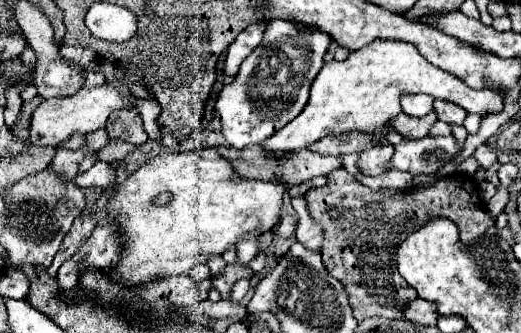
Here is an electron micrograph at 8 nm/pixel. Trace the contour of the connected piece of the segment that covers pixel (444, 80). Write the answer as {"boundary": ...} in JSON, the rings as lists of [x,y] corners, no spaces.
{"boundary":[[[375,41],[367,47],[353,51],[345,61],[329,61],[321,67],[317,77],[311,83],[309,103],[299,113],[299,119],[293,119],[279,133],[271,135],[271,139],[263,141],[261,147],[275,155],[283,157],[301,149],[307,149],[311,143],[327,137],[327,135],[343,135],[343,133],[379,133],[383,125],[401,113],[399,95],[407,93],[427,93],[435,99],[451,101],[463,107],[467,113],[497,113],[503,109],[501,95],[489,89],[471,89],[461,79],[447,71],[439,71],[433,67],[411,47],[409,43],[395,41]]]}

